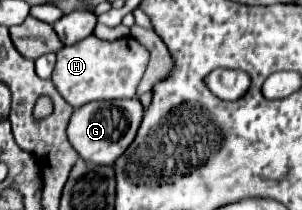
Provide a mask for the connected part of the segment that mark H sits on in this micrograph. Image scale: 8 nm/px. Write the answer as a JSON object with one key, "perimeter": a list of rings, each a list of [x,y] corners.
{"perimeter":[[[88,36],[74,46],[64,46],[56,52],[56,66],[52,82],[60,96],[74,108],[94,100],[114,100],[114,98],[134,98],[136,86],[146,70],[148,52],[134,38],[120,38],[114,42]]]}

